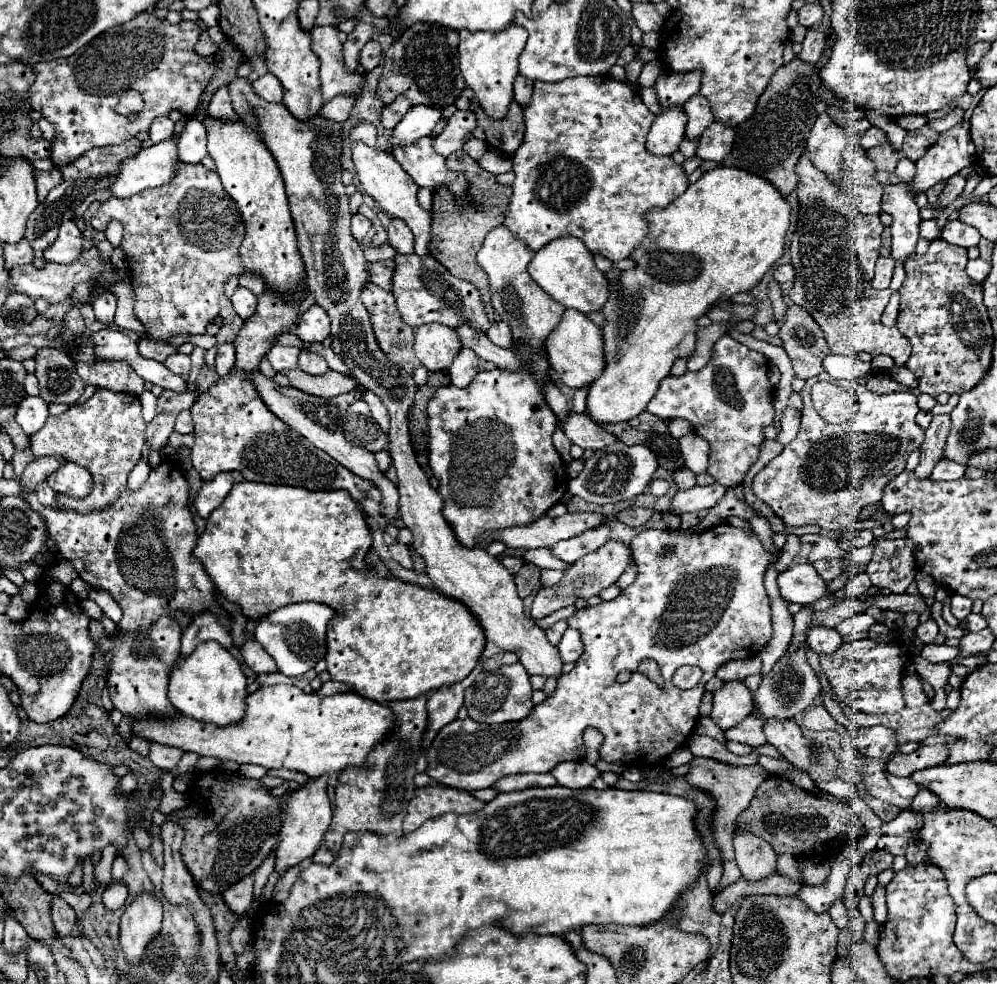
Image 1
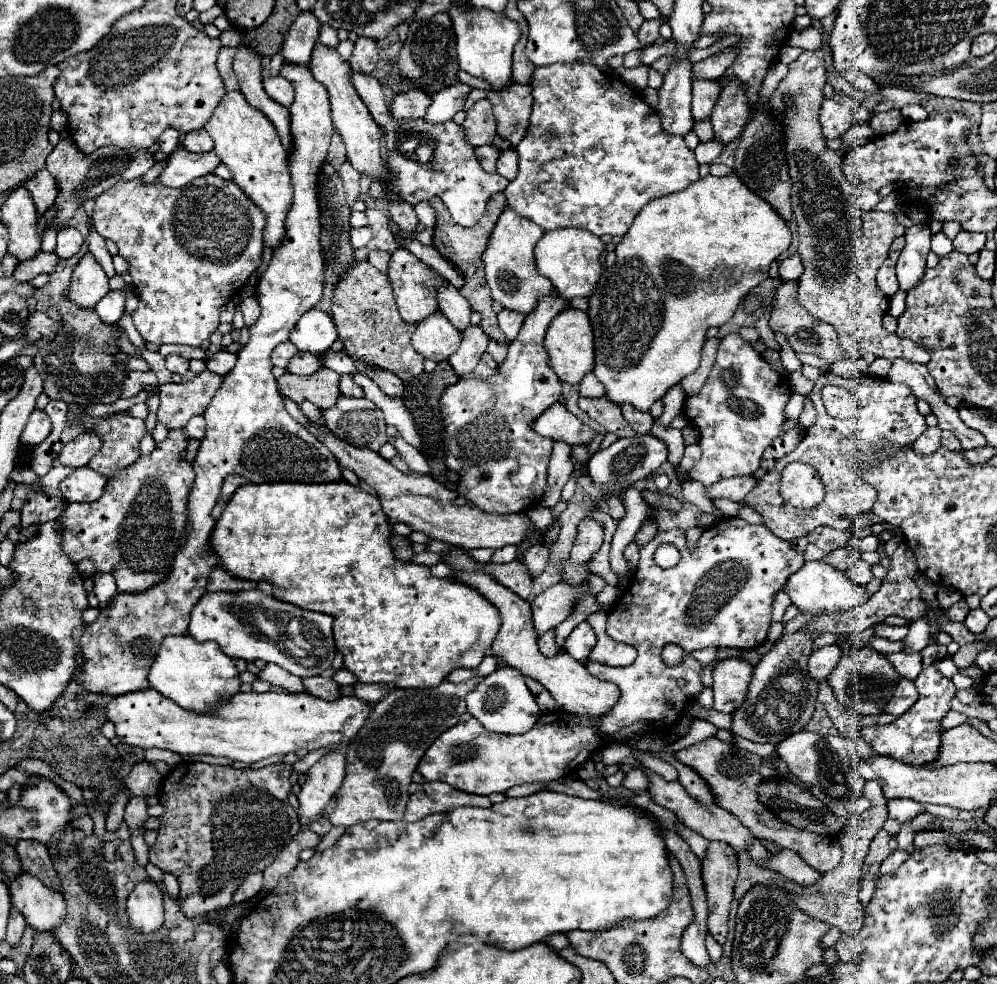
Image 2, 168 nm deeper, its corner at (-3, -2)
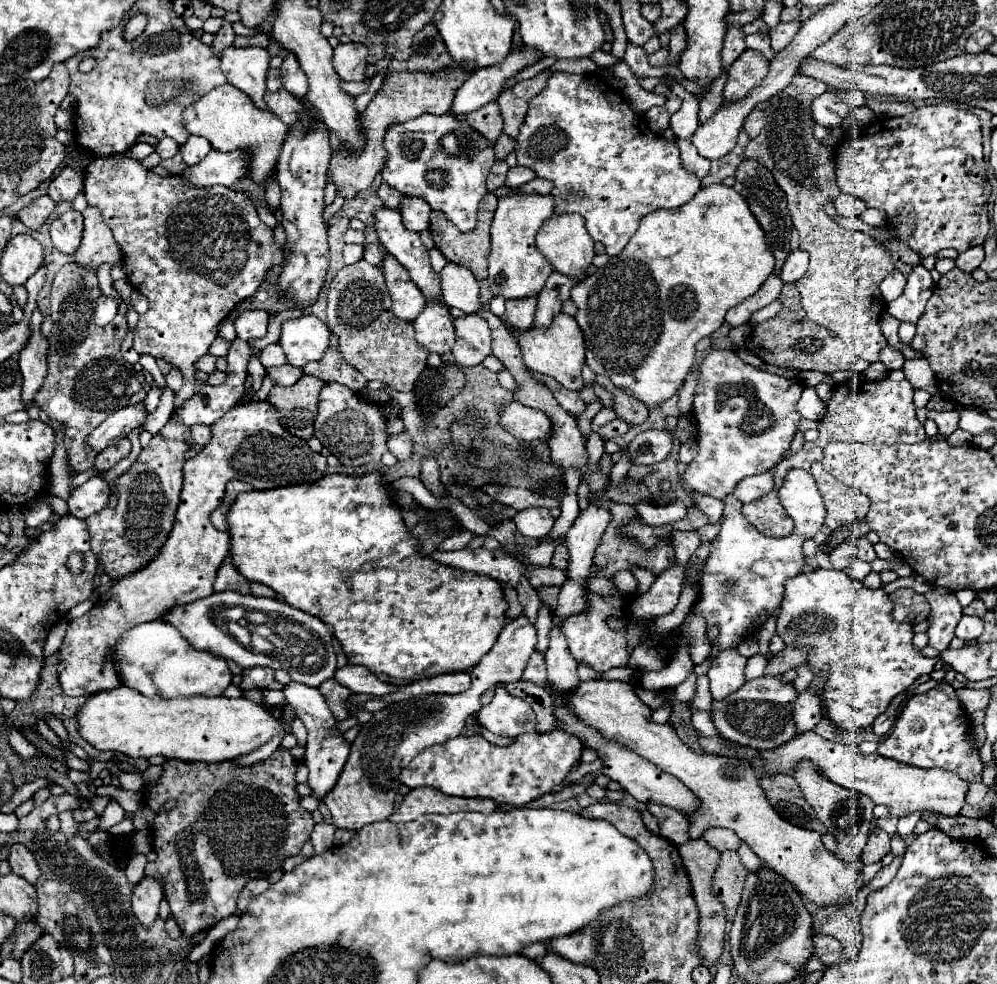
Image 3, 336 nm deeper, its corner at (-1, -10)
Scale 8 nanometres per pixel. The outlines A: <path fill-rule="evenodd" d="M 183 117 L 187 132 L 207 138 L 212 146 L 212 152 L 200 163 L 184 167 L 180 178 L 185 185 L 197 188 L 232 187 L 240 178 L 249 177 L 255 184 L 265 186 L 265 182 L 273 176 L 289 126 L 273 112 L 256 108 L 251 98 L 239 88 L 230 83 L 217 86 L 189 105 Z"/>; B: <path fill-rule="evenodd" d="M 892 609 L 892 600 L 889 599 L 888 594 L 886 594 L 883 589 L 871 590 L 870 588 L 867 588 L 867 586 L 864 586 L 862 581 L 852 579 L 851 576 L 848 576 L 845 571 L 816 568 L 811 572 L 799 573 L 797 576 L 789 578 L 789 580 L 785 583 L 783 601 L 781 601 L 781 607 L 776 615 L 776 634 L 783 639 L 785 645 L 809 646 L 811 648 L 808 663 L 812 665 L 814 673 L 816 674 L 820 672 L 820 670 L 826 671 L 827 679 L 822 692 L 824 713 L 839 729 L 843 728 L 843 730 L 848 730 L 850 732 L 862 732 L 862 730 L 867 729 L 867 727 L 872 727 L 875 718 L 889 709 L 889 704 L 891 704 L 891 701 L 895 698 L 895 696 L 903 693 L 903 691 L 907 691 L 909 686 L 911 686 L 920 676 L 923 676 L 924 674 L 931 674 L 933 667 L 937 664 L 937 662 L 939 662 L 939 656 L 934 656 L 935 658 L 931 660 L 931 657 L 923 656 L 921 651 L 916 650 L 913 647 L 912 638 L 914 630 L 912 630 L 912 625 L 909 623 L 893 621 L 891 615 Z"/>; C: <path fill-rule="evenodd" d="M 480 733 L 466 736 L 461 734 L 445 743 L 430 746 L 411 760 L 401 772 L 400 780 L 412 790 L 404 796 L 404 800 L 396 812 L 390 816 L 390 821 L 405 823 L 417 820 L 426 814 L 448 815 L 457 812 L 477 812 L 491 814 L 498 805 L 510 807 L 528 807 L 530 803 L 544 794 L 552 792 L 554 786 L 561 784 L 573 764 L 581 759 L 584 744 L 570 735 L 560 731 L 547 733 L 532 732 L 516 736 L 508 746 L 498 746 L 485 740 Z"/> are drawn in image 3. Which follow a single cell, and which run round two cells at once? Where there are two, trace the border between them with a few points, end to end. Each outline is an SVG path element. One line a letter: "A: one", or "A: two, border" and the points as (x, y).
A: two, border (212, 150), (215, 149), (224, 153), (235, 150), (244, 151), (249, 157), (248, 176)
B: one
C: two, border (412, 789), (428, 785), (449, 795), (465, 798), (490, 798), (498, 804)

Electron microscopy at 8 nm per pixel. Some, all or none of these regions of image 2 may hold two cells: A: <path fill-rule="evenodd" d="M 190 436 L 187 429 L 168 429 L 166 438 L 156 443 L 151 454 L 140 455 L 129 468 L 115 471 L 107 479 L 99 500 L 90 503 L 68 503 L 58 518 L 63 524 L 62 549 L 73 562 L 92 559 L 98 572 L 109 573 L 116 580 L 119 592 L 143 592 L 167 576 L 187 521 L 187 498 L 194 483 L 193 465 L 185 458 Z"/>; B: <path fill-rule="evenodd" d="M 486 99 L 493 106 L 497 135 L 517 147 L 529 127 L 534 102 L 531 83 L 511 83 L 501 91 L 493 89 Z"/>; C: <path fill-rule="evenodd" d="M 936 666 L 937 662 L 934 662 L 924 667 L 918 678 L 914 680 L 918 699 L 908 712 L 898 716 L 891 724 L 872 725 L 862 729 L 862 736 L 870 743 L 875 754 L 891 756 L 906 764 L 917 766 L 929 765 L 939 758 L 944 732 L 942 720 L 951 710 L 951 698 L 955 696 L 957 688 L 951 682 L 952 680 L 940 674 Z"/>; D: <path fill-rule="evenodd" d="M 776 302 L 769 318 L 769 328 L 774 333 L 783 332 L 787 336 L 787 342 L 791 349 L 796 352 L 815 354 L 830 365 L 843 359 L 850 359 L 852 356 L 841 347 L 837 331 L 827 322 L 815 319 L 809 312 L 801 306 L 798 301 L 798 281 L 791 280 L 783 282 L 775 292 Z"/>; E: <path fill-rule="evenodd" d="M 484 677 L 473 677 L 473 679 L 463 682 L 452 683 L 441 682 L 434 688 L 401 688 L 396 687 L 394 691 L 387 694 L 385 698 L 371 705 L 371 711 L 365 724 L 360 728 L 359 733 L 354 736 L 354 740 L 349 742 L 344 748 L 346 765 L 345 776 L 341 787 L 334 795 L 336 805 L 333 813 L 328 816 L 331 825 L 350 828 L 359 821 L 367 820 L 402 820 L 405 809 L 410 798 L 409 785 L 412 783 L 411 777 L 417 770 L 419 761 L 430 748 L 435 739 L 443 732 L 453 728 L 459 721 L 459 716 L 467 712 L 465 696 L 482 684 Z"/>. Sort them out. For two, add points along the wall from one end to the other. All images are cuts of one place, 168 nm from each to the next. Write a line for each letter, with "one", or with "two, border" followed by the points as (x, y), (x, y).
A: one
B: one
C: one
D: one
E: one

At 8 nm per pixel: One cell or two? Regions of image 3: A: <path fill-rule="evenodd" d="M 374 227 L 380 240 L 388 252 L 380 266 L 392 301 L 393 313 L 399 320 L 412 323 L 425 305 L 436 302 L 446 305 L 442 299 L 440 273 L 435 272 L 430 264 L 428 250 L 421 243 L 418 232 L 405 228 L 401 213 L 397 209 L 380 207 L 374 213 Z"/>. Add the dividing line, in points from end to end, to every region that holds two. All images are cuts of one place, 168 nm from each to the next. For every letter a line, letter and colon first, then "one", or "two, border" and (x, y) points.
A: two, border (388, 255), (392, 255), (406, 269), (410, 279), (428, 302)

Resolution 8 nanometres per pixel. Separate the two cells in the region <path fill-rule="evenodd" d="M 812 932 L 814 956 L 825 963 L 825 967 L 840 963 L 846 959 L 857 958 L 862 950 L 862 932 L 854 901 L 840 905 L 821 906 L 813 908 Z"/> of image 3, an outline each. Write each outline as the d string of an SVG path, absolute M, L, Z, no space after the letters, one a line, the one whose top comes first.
M854 901L840 905L813 908L813 935L821 934L835 938L843 947L846 960L857 958L862 950L862 932Z
M817 934L813 936L814 956L825 963L825 967L835 965L844 960L843 947L835 938Z

